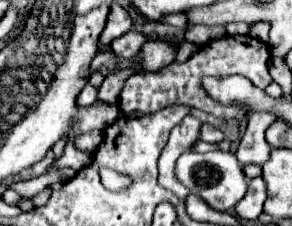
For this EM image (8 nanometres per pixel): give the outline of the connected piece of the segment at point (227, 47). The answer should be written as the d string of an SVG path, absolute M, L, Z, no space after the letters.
M250 35L231 36L231 39L230 37L228 38L219 38L206 43L186 63L176 63L174 61L174 63L170 63L168 67L164 67L158 73L130 75L128 81L126 81L126 85L124 85L124 89L122 89L122 93L120 93L120 101L118 101L118 107L120 107L122 115L128 117L134 111L154 113L154 111L160 111L160 109L164 109L168 105L184 103L184 105L202 109L204 113L210 113L214 117L224 117L224 119L238 117L240 107L236 107L236 103L232 103L232 107L224 107L222 103L216 103L204 91L204 87L200 87L200 79L206 77L206 75L212 75L212 77L244 75L246 79L250 79L252 83L256 83L256 87L266 89L272 83L272 77L270 77L270 71L268 71L270 51L268 51L268 47L262 41Z

